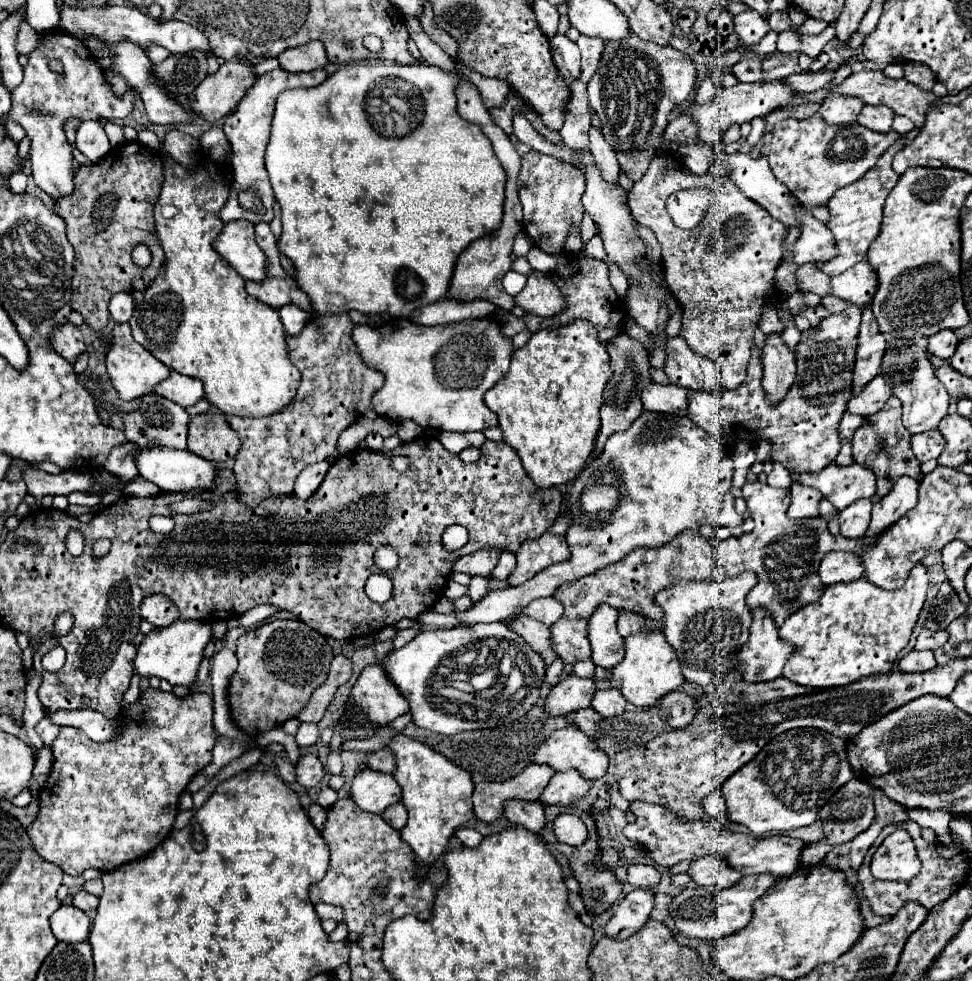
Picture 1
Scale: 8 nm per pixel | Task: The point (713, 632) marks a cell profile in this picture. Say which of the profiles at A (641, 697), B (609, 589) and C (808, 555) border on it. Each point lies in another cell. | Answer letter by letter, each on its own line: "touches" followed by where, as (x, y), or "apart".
A: touches (676, 654)
B: touches (672, 584)
C: touches (751, 589)

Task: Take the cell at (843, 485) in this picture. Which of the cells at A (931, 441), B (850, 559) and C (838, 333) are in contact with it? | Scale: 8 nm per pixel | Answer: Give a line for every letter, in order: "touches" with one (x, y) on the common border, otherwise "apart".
A: apart
B: apart
C: touches (814, 472)

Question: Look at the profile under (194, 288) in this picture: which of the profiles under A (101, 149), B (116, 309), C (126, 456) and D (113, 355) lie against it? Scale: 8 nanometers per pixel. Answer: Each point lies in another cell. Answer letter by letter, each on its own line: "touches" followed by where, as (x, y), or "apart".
A: apart
B: touches (132, 313)
C: apart
D: touches (148, 349)

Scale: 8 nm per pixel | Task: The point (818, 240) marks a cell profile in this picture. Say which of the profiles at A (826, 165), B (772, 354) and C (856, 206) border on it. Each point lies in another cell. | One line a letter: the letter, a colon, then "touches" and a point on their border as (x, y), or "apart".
A: touches (804, 206)
B: apart
C: touches (834, 245)

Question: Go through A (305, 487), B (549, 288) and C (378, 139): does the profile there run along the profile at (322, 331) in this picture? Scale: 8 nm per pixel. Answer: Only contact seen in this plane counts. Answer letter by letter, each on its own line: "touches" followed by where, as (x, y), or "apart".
A: touches (306, 468)
B: apart
C: touches (339, 313)

